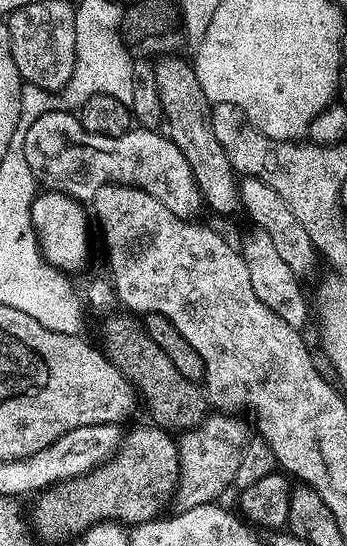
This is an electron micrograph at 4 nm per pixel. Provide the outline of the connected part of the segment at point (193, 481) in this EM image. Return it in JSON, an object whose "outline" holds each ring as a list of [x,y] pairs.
{"outline":[[[211,413],[202,426],[180,434],[177,442],[179,445],[178,510],[188,511],[197,505],[216,502],[220,498],[218,495],[235,482],[237,465],[241,461],[245,442],[242,425],[236,418],[225,413]]]}

